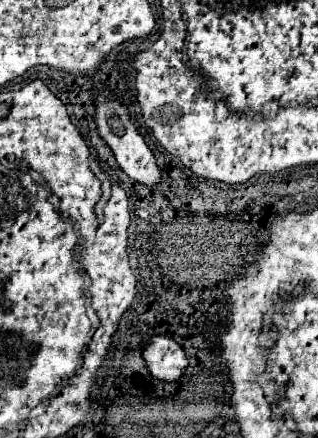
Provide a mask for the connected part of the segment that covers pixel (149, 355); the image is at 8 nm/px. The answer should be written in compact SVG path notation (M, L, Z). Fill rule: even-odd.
M162 335L152 337L144 347L144 361L156 379L167 382L178 380L188 367L186 351L174 339Z

